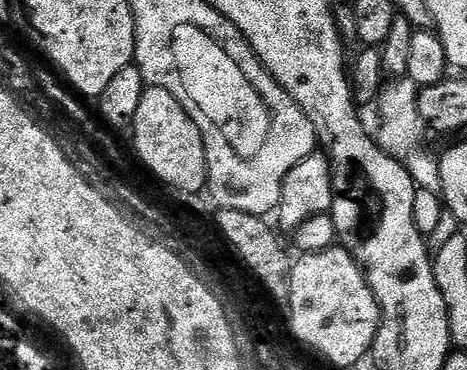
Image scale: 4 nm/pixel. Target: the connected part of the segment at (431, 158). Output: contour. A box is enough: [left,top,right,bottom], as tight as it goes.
[378,78,440,190]

